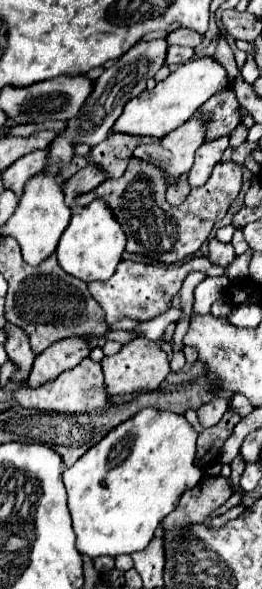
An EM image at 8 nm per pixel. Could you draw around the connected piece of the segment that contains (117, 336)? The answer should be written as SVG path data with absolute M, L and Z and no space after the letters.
M123 330L109 331L105 334L105 337L107 340L113 340L113 341L120 342L122 345L133 340L137 336L138 335L135 335L133 331L123 331Z

